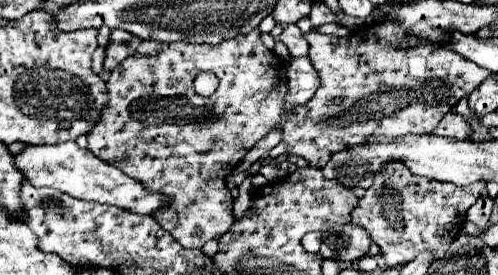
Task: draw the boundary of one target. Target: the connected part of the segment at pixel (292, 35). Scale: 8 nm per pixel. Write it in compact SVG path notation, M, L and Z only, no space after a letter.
M288 25L282 31L280 41L288 47L292 57L306 57L308 55L308 41L304 39L304 35L300 33L300 29L296 25Z

